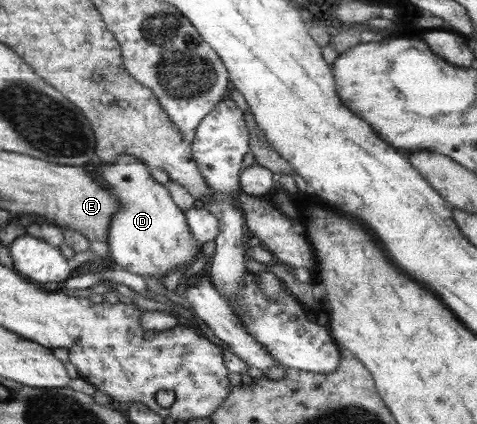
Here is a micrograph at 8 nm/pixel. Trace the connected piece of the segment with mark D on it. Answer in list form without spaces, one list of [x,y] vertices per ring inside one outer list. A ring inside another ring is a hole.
[[[123,154],[120,157],[115,157],[115,162],[111,162],[111,164],[95,163],[95,165],[90,165],[88,168],[111,191],[115,191],[119,203],[122,204],[122,209],[115,213],[114,219],[111,221],[110,233],[108,235],[109,259],[117,267],[120,266],[131,273],[137,273],[143,279],[146,277],[156,277],[163,283],[165,275],[170,273],[173,268],[187,263],[189,267],[193,261],[199,258],[197,254],[201,251],[203,243],[199,243],[195,239],[195,235],[191,231],[186,219],[186,212],[179,209],[179,206],[173,203],[171,194],[167,193],[165,186],[151,175],[150,168],[146,163],[143,163],[139,158],[135,158],[135,156]]]

